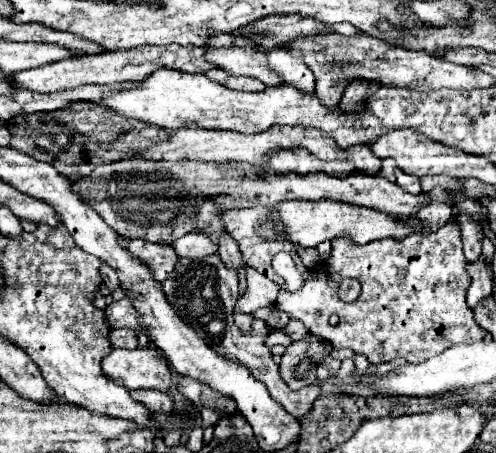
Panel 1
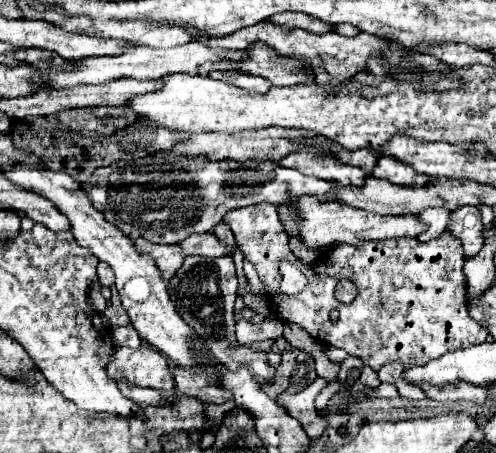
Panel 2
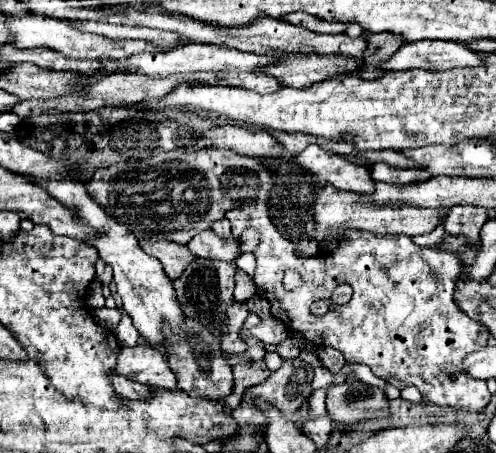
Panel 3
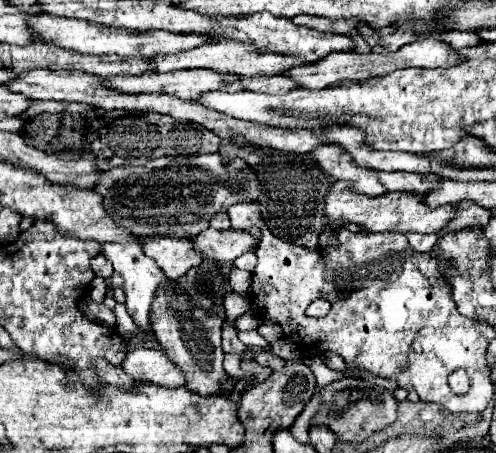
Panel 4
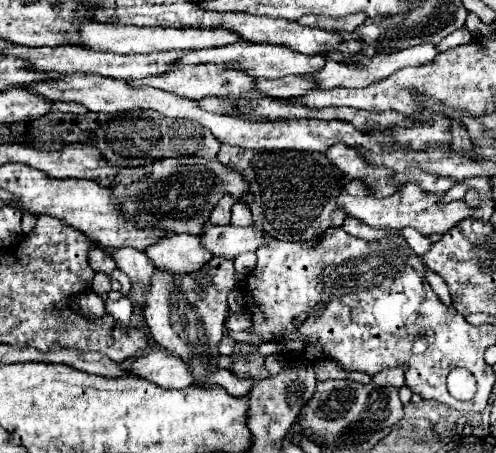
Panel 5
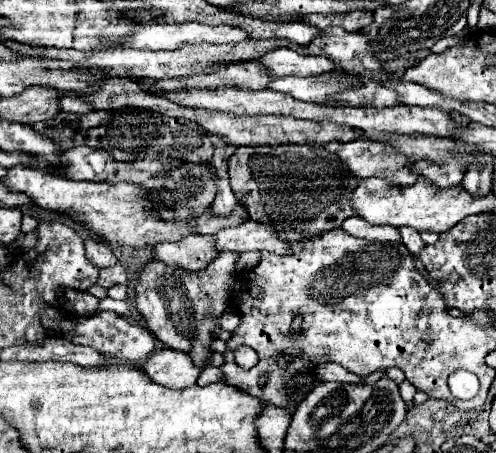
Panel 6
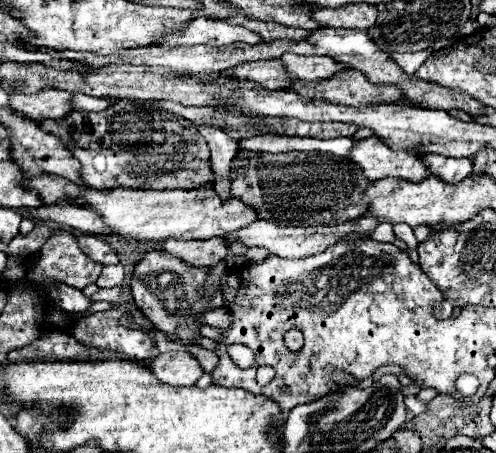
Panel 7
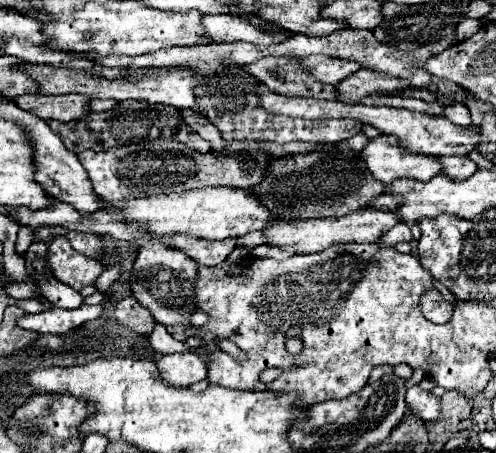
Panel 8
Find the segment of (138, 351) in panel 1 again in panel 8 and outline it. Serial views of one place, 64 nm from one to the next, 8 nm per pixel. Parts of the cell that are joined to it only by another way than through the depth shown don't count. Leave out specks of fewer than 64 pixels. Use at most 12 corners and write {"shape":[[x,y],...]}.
{"shape":[[192,352],[162,356],[156,366],[170,386],[204,380],[204,360]]}

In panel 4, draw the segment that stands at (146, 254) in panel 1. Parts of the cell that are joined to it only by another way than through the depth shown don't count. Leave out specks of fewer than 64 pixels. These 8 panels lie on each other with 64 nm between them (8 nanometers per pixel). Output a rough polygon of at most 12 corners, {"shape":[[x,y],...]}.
{"shape":[[148,236],[142,248],[170,280],[202,256],[190,240]]}

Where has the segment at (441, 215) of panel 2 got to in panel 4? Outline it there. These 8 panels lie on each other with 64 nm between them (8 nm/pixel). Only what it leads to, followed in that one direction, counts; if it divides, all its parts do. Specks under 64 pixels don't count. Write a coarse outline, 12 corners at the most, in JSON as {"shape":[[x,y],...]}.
{"shape":[[416,234],[408,242],[416,252],[430,252],[438,234]]}

